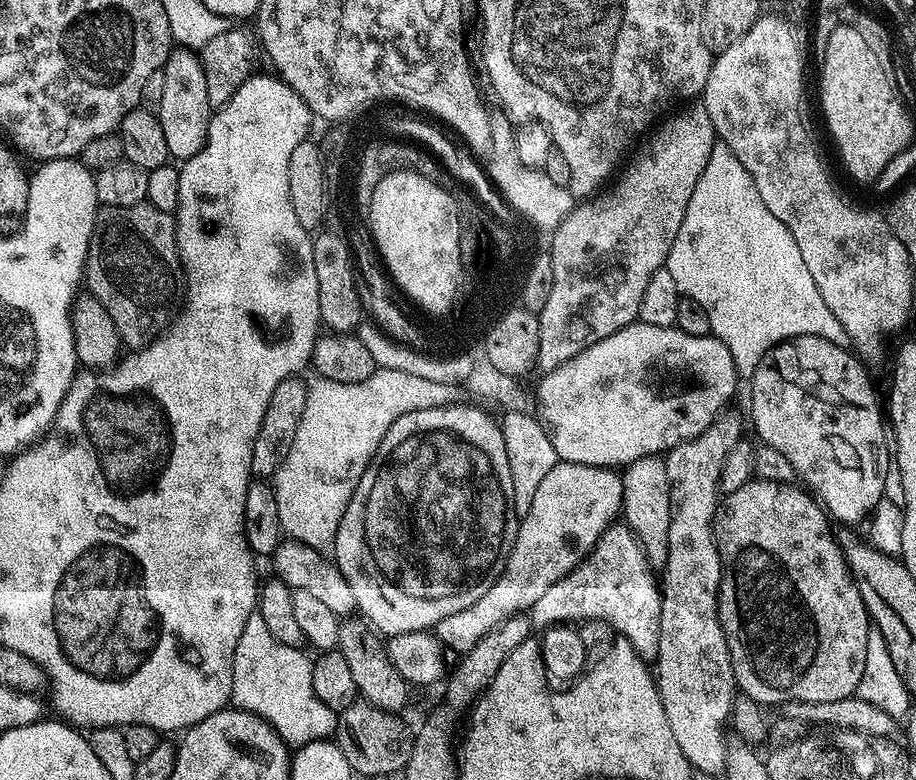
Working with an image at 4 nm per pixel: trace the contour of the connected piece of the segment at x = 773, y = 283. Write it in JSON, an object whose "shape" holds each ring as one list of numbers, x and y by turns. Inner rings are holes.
{"shape":[[717,142,714,150,710,150,710,162,706,162,706,170,702,170,698,178,698,186,694,186,694,194,690,194,690,206,686,206,686,218,682,218,682,226,678,226,678,238,674,238,674,246,670,246,666,266,674,277,674,282,678,282,680,295,694,298,694,302,700,303,702,310,706,310,706,314,710,317,712,335,717,336,730,350,730,356,734,358,737,373,741,377,751,378,754,370,758,370,764,355,775,344,781,344,783,340,792,340,795,336,817,336,834,342,834,346,849,347,848,334,842,322,838,322,838,318,830,311,830,306,826,306,822,294,818,294,818,286,810,275,810,269,806,267,805,260,802,259,802,250,798,250,798,242,794,242,794,234,790,234,790,230,782,226,782,222,778,222,778,218,774,218,770,210,766,210,766,202,762,202,762,194,758,194,758,186,754,186,754,178,750,178,746,166,742,166,742,162,734,158,730,146,722,142]]}

